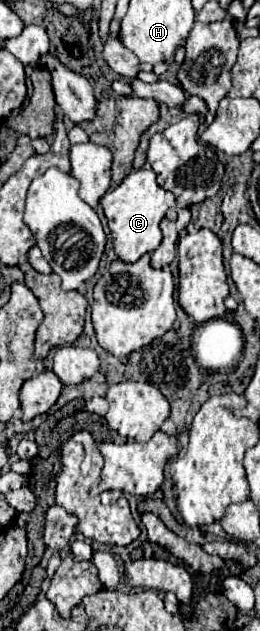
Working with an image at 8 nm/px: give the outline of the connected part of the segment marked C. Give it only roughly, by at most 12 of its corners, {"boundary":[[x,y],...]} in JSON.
{"boundary":[[151,167],[131,171],[101,199],[119,259],[161,245],[175,205]]}

